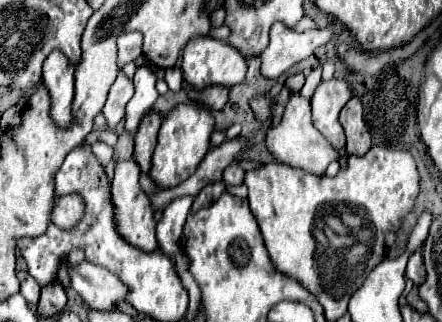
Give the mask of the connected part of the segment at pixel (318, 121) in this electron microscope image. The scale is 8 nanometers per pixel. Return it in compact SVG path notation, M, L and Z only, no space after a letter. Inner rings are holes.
M345 80L321 82L313 94L313 124L333 144L335 150L343 148L343 126L339 124L339 112L351 98L351 90Z

